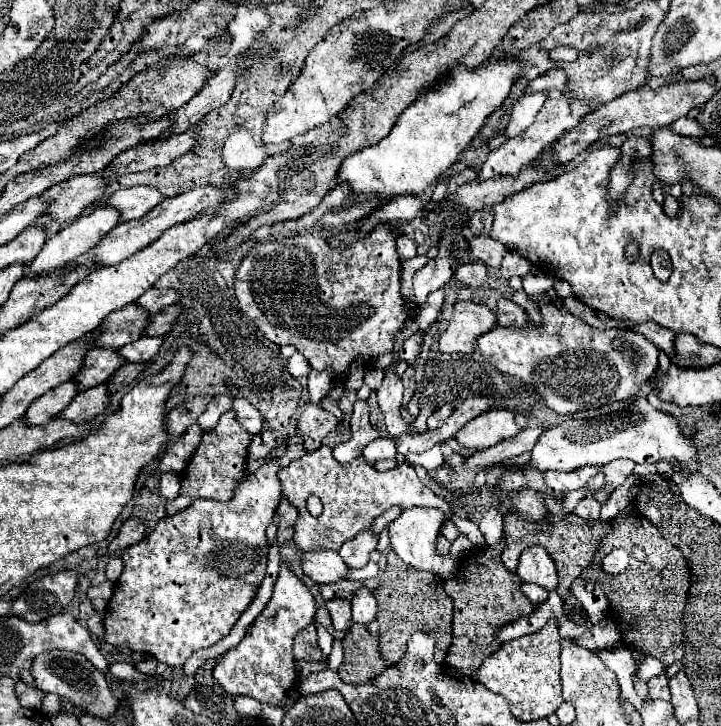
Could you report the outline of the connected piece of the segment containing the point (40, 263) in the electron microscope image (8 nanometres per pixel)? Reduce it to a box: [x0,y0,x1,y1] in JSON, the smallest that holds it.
[27,205,119,277]

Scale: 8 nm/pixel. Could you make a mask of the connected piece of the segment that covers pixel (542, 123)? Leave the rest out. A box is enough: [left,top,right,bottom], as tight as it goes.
[477,97,595,181]

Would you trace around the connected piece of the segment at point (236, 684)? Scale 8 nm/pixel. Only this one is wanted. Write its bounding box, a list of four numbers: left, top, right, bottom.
[213,563,315,703]

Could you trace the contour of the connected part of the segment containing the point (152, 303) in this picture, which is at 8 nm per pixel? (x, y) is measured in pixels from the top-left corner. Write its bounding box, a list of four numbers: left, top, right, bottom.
[137,289,177,315]

